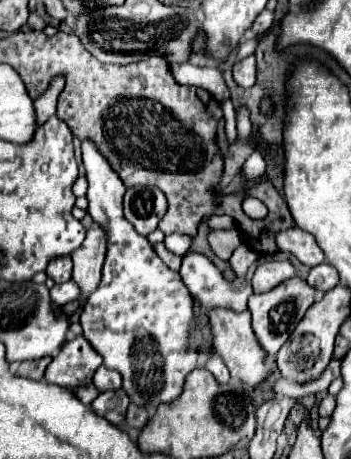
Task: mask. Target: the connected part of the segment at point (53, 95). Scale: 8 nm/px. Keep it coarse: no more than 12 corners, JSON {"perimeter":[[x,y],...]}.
{"perimeter":[[62,79],[50,83],[46,95],[34,101],[36,125],[40,127],[56,113]]}

